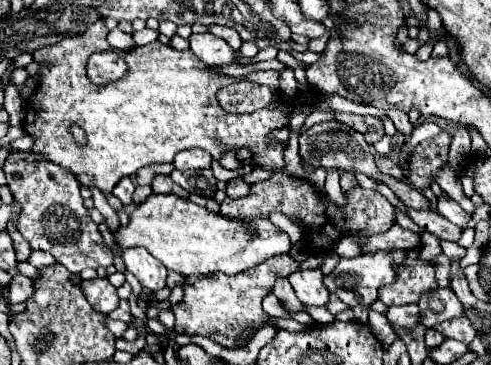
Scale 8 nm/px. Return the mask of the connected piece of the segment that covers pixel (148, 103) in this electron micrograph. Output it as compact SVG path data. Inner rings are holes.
M99 19L81 35L73 35L73 37L63 39L61 43L55 43L53 47L39 47L37 51L33 51L35 61L43 63L45 67L41 69L41 75L43 75L41 85L37 87L37 91L31 95L31 99L25 105L27 117L25 117L23 129L35 139L35 147L33 147L35 153L45 155L45 157L49 157L49 161L59 163L61 167L71 171L79 179L81 185L95 183L103 193L111 193L121 177L135 175L145 165L173 163L173 157L179 151L193 149L193 147L201 147L201 149L209 151L215 161L219 161L221 155L225 153L223 147L227 147L229 151L239 151L239 149L247 147L251 151L251 169L253 171L261 169L261 171L277 173L277 171L285 169L287 145L277 139L267 143L265 139L271 131L281 129L289 123L289 107L275 99L273 105L259 109L255 113L235 115L235 113L227 113L217 103L217 97L215 97L215 93L221 87L242 79L267 85L277 95L279 93L279 73L277 71L255 71L245 77L219 75L219 73L211 71L207 65L203 65L191 51L177 51L171 45L153 41L149 45L133 47L129 51L117 49L119 55L129 65L129 71L127 71L125 79L99 87L99 85L93 85L87 77L87 61L95 51L107 51L107 49L111 49L111 45L107 43L105 25ZM71 123L77 123L85 129L85 133L87 133L85 147L81 147L73 141L73 137L69 133Z

